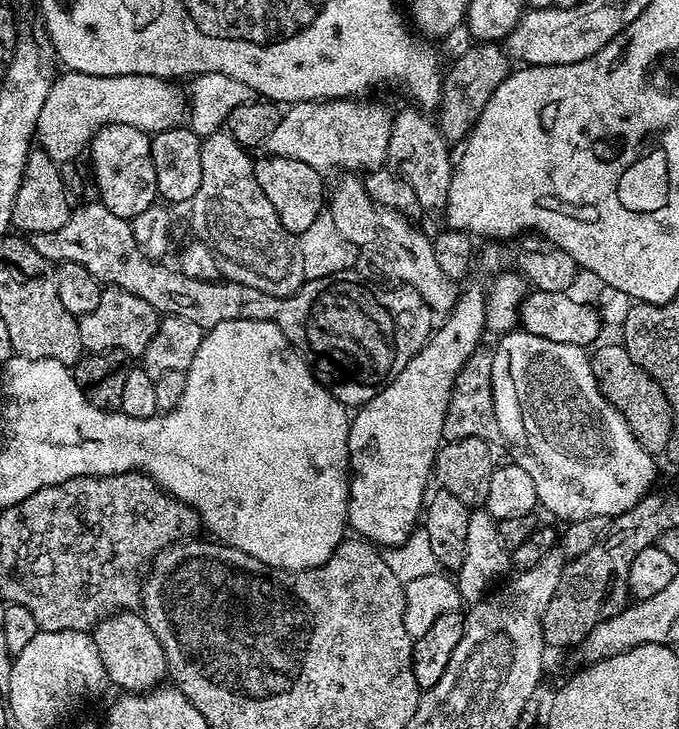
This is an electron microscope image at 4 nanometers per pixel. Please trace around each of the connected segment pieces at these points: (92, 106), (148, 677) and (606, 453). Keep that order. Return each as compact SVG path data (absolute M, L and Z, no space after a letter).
M67 70L61 71L58 78L53 79L52 89L46 98L46 102L42 106L42 114L38 114L38 122L36 123L36 134L34 137L35 143L46 153L50 159L56 161L57 164L67 165L67 160L72 160L80 152L80 147L91 145L92 135L104 128L107 124L125 124L126 126L134 126L138 130L155 134L162 130L170 130L171 128L181 127L185 123L188 114L188 98L183 87L179 88L177 81L172 78L165 78L163 76L139 76L138 74L126 74L125 76L95 76L94 74L82 74L81 72L69 72Z
M121 610L113 612L110 616L105 616L91 633L92 641L98 646L98 658L102 658L104 672L113 685L117 684L120 690L128 694L144 694L157 687L161 683L160 679L168 676L168 663L166 654L162 654L162 642L154 638L154 630L144 621L143 615L136 610Z
M513 330L505 332L499 337L500 345L494 348L492 352L492 378L494 381L494 406L496 414L500 418L501 425L508 426L512 416L512 396L516 399L516 404L520 407L520 424L524 427L524 432L528 435L528 459L527 467L531 478L534 480L534 488L537 491L539 507L545 508L552 516L557 516L563 522L571 522L573 520L581 520L582 518L598 518L599 516L607 516L615 518L621 516L626 510L630 510L630 506L634 506L643 496L649 495L653 491L652 483L656 480L656 464L653 453L647 452L638 441L634 438L634 434L630 430L630 426L626 422L626 418L617 408L609 402L602 394L602 390L598 386L598 382L594 378L594 370L589 353L585 349L567 344L566 342L550 342L550 338L538 338L534 334L523 330Z

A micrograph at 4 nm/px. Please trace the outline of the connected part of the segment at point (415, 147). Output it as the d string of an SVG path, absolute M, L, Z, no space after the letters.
M404 108L400 113L392 116L388 160L398 175L414 189L414 194L418 194L421 209L440 210L443 209L450 190L454 156L448 153L450 145L440 133L437 121L430 120L426 117L429 115L423 111L412 108Z

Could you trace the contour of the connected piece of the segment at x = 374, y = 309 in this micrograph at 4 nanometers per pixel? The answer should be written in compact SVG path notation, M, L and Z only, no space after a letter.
M99 202L84 204L81 208L73 207L68 213L66 226L50 230L46 234L33 232L30 243L34 250L38 250L38 254L42 254L42 258L51 260L53 265L74 262L78 266L84 266L101 285L126 290L142 298L142 302L150 302L156 312L164 316L190 318L190 322L198 322L198 326L205 330L231 320L274 322L274 326L278 326L278 330L286 334L289 344L308 361L312 371L323 381L332 397L345 406L370 402L370 398L377 396L380 389L404 369L406 362L410 362L410 358L418 354L420 347L427 344L434 331L434 313L422 294L407 286L373 287L352 270L317 280L305 280L303 286L292 296L262 294L262 290L254 290L254 286L242 286L242 282L223 278L190 278L175 267L167 268L167 263L148 260L146 254L138 250L138 242L134 242L131 223L118 218L118 214L106 210L106 206Z

